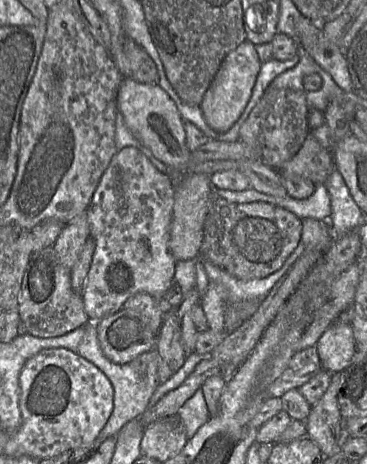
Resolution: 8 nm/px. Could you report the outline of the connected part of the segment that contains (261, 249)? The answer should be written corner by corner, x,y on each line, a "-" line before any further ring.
216,189
208,197
204,222
204,239
200,248
200,260
209,261
228,274
240,280
261,279
279,270
301,241
302,221
285,208
266,203
233,203
219,196

